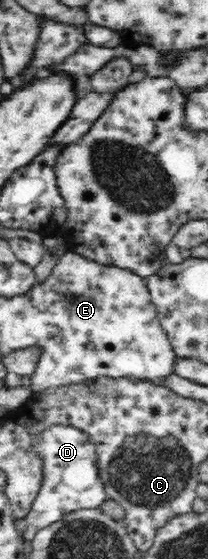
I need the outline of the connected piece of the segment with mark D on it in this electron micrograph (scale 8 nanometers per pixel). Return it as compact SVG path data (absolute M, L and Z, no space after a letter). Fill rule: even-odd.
M55 425L41 435L37 450L45 462L45 477L29 513L24 517L27 527L23 535L29 541L34 539L38 529L63 519L64 515L76 509L99 508L107 499L96 468L96 453L82 431L68 425Z

